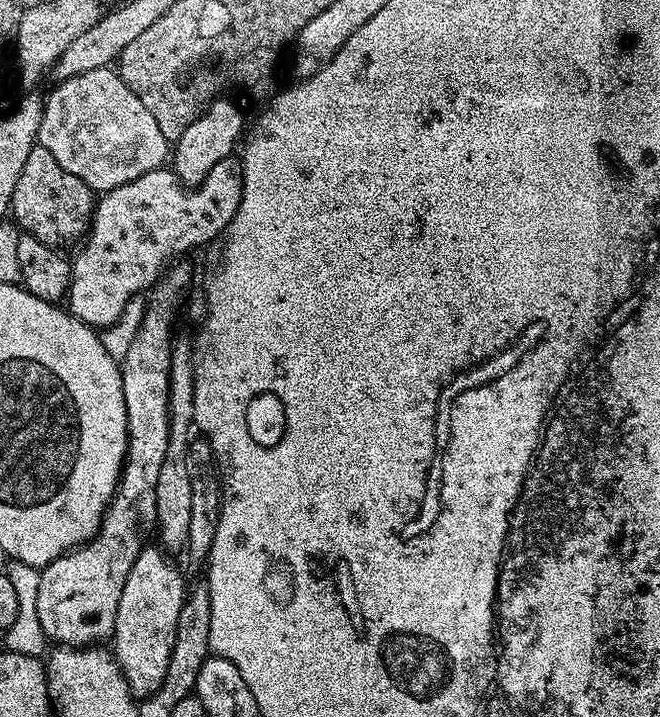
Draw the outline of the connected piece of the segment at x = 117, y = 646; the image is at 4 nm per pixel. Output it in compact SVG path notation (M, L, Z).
M141 547L130 574L126 574L126 586L122 586L122 598L118 598L118 618L110 637L110 648L120 663L122 674L128 683L128 689L137 698L154 694L166 676L166 666L170 666L170 654L174 650L174 634L178 630L178 614L184 605L186 583L184 576L171 564L169 553L163 547Z

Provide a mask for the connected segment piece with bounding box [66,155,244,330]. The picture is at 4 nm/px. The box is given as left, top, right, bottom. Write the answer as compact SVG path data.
M235 155L222 158L222 162L218 162L218 166L214 166L214 170L210 170L210 174L206 174L206 178L202 183L189 186L183 184L171 167L161 166L150 170L146 174L142 174L142 178L134 178L134 182L126 182L122 186L118 186L114 190L103 193L96 201L96 211L92 213L91 225L79 245L80 253L75 257L71 257L72 277L70 278L70 286L66 297L67 311L71 312L74 318L78 318L83 324L90 327L103 330L109 328L114 321L119 318L122 310L126 306L126 302L130 302L130 298L147 293L152 285L164 275L164 269L173 263L174 258L180 258L183 252L188 252L191 248L200 248L203 244L208 244L212 239L219 237L221 233L227 229L228 223L234 218L234 214L238 214L238 206L242 202L242 190L244 189L244 165Z

